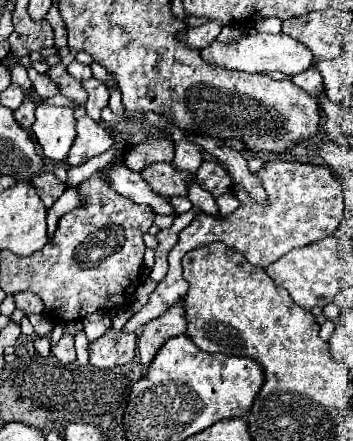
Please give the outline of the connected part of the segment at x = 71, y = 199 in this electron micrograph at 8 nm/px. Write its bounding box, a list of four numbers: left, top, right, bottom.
[48,186,82,238]

